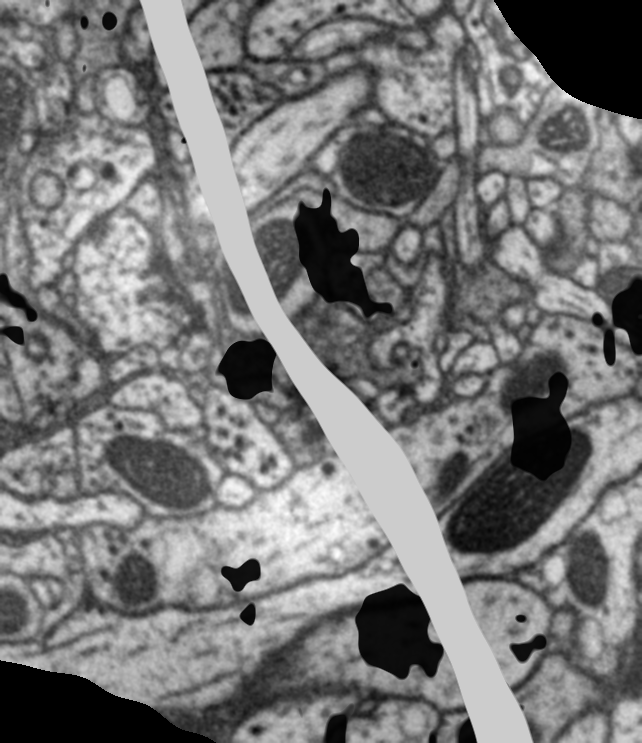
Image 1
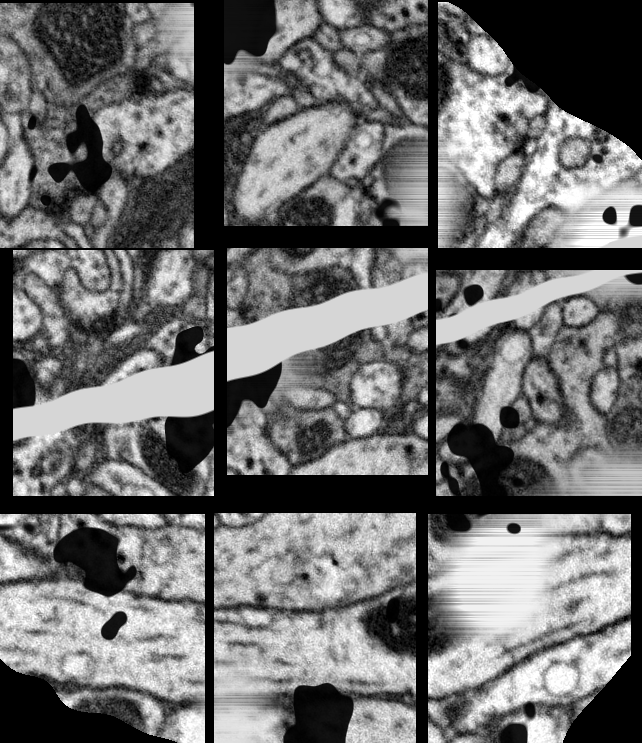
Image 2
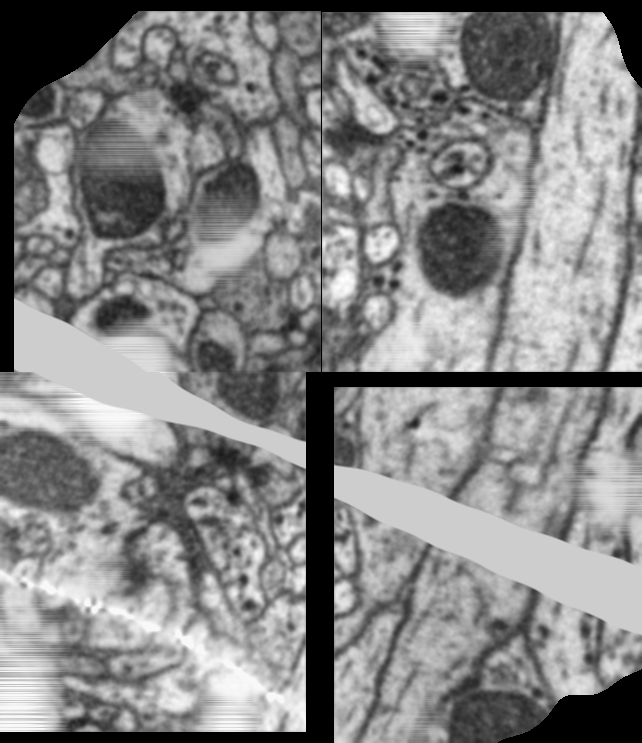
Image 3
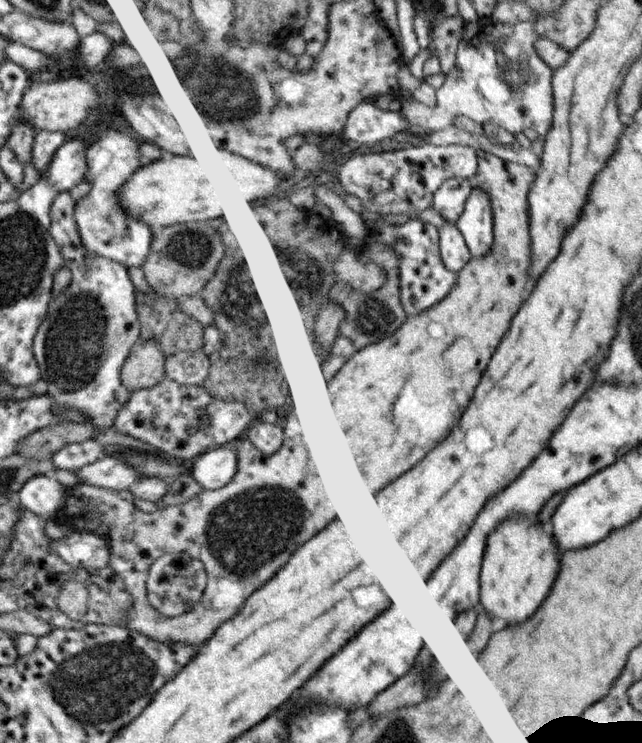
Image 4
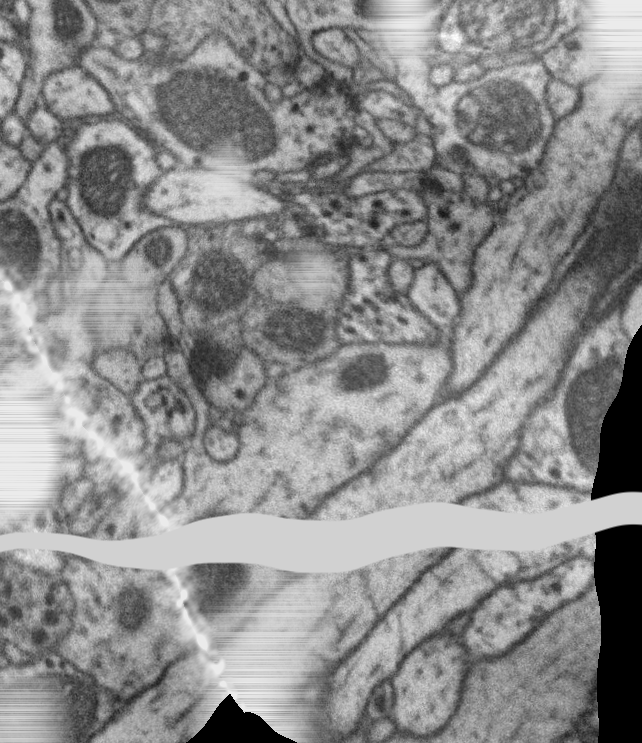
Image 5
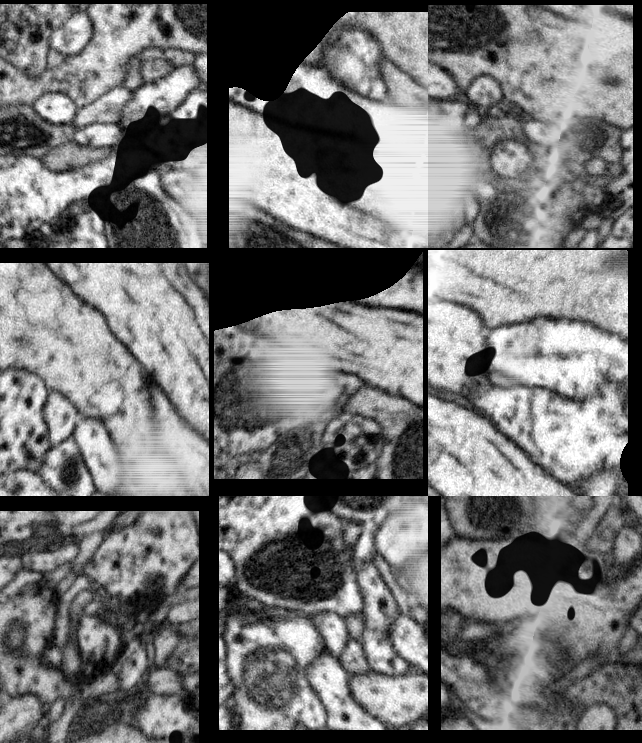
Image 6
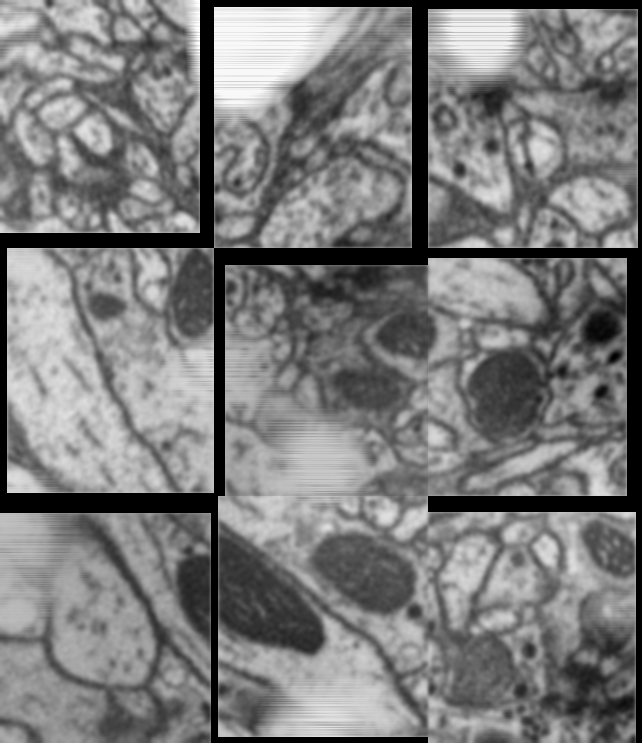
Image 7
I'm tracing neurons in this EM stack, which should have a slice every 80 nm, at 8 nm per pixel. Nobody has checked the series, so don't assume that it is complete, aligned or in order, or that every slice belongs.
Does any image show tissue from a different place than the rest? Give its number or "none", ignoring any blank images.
none

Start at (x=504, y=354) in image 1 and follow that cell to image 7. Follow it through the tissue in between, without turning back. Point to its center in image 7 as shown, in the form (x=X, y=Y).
(x=486, y=517)

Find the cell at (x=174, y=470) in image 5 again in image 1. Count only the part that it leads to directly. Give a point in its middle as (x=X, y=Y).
(x=481, y=356)

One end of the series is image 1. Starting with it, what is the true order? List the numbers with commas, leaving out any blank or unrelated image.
1, 7, 2, 6, 4, 3, 5

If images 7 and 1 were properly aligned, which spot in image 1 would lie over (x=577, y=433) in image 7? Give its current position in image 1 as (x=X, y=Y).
(x=458, y=111)

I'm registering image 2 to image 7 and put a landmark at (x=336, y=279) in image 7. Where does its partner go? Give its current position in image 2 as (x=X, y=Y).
(x=209, y=281)

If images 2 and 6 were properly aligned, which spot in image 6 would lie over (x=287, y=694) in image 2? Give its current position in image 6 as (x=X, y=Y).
(x=492, y=432)

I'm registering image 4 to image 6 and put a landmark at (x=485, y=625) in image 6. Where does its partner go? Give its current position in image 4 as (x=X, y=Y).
(x=142, y=156)

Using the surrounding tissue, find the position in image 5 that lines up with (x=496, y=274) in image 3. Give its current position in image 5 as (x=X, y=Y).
(x=254, y=599)

